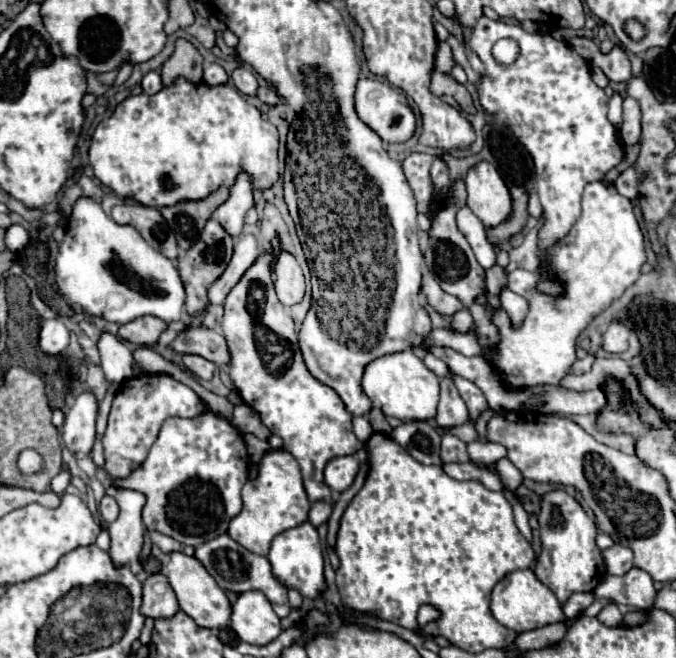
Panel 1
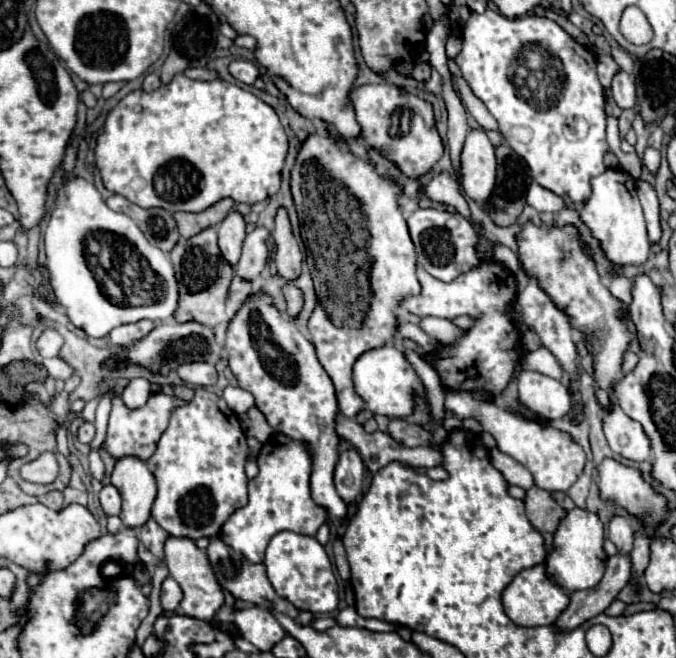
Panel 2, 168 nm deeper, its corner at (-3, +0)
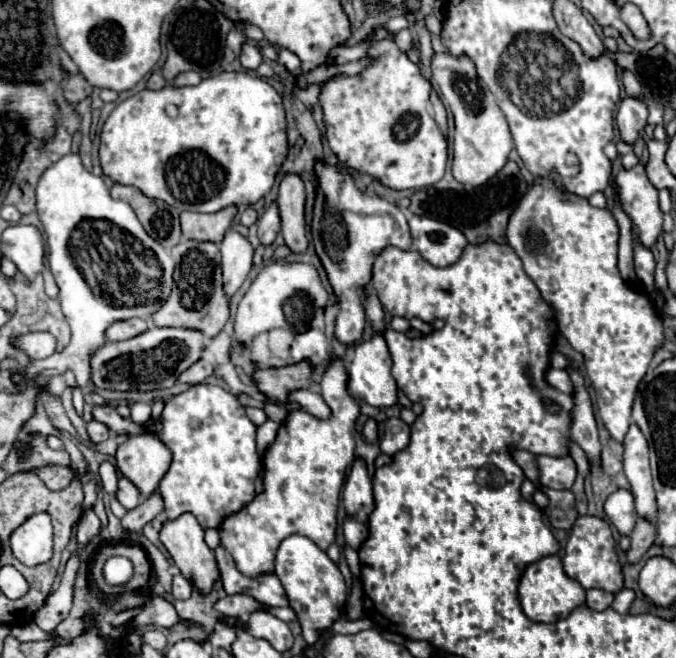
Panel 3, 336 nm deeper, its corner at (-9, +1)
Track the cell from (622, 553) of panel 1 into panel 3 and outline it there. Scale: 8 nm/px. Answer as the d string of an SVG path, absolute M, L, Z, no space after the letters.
M619 488L617 492L613 492L605 502L605 514L623 536L629 536L631 528L635 526L635 516L637 516L631 492L625 488Z

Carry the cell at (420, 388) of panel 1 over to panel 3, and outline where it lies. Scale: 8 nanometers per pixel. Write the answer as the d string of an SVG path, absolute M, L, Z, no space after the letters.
M373 336L367 342L361 342L353 350L353 360L347 366L347 390L355 400L363 400L375 408L389 408L397 402L397 384L391 376L391 356L383 336Z

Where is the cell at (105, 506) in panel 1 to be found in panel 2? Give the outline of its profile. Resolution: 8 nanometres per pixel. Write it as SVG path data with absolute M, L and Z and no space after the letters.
M105 485L103 491L99 493L101 507L105 515L119 515L121 513L121 495L113 485Z

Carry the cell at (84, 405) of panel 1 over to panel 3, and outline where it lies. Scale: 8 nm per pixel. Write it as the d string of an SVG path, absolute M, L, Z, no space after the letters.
M95 420L89 422L87 432L89 432L89 438L91 438L95 444L107 440L107 436L109 436L109 428L107 428L105 424L101 424L101 422L95 422Z

